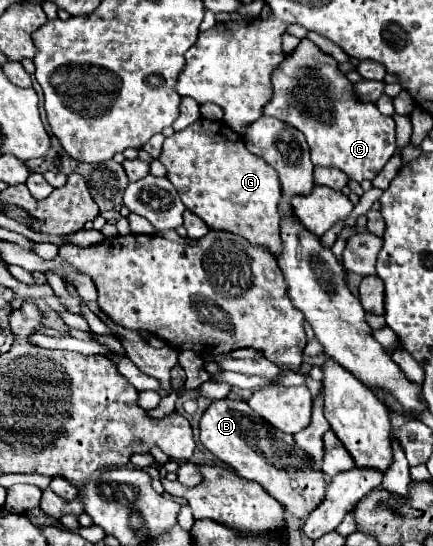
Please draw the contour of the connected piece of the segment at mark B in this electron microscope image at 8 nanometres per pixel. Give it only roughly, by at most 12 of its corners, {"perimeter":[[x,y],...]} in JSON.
{"perimeter":[[215,400],[201,444],[303,518],[325,496],[291,434]]}

